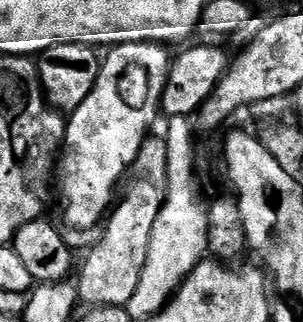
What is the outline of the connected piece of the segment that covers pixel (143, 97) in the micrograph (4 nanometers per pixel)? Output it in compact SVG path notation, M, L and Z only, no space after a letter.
M131 42L111 47L103 55L94 92L90 92L67 119L62 157L58 162L58 182L60 178L64 218L76 230L101 225L114 202L112 189L119 184L128 165L139 154L141 157L152 121L162 110L170 65L170 54L164 50L167 49L158 42Z

